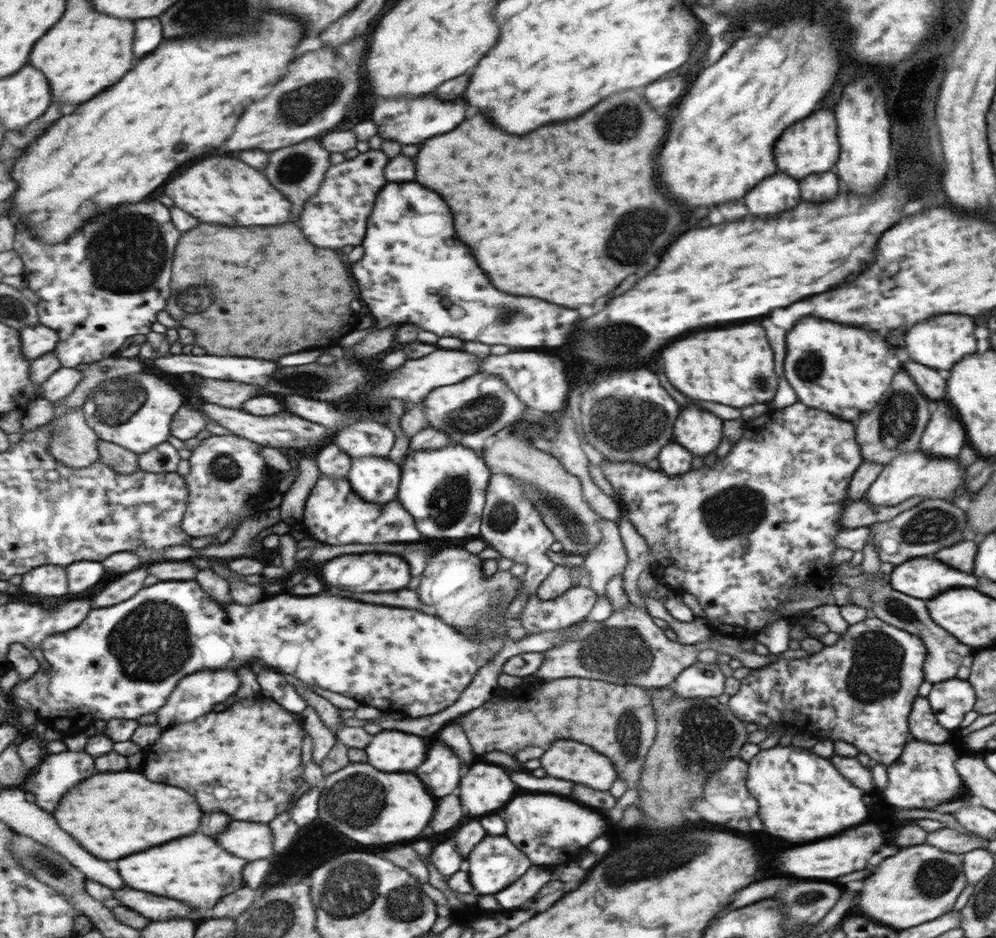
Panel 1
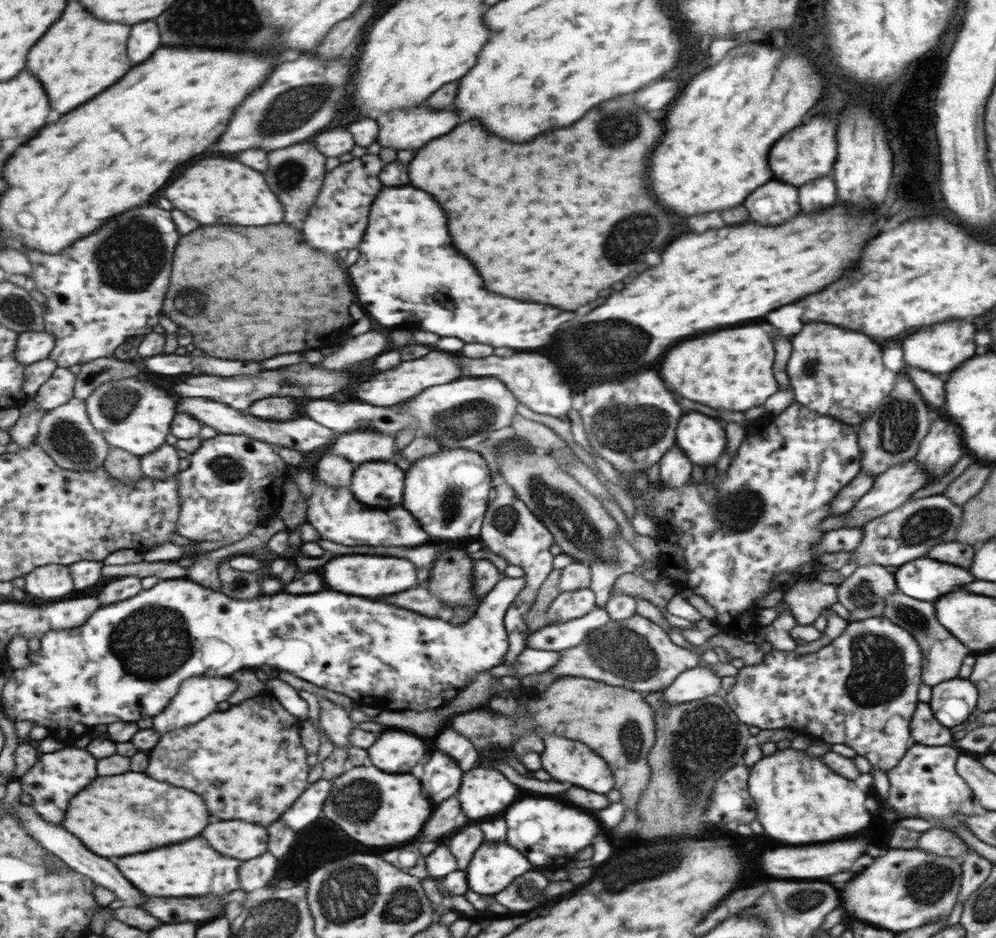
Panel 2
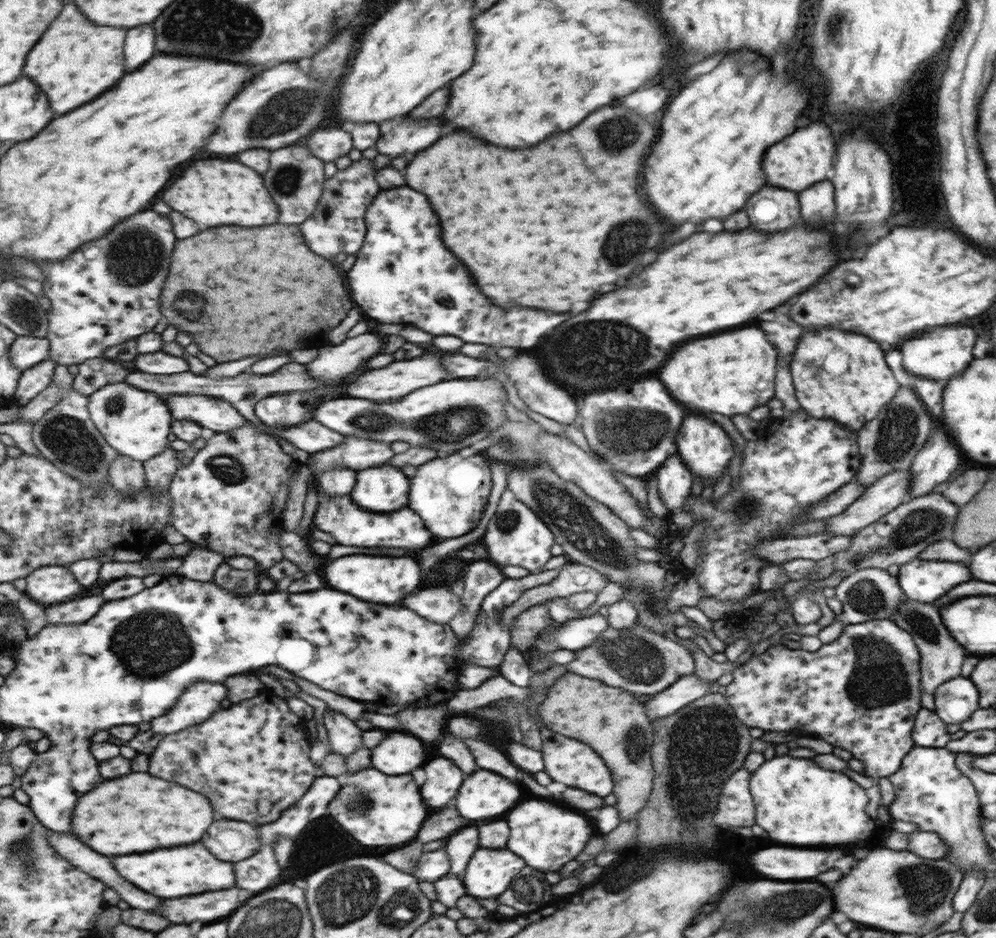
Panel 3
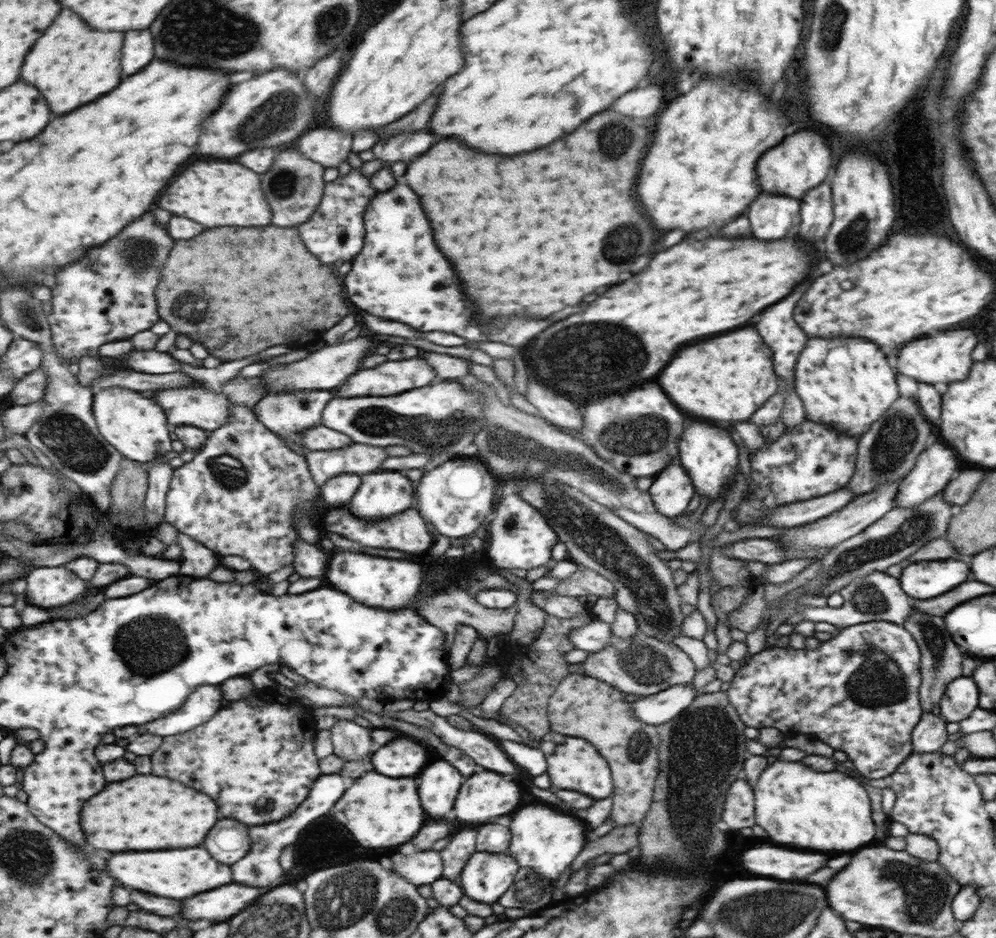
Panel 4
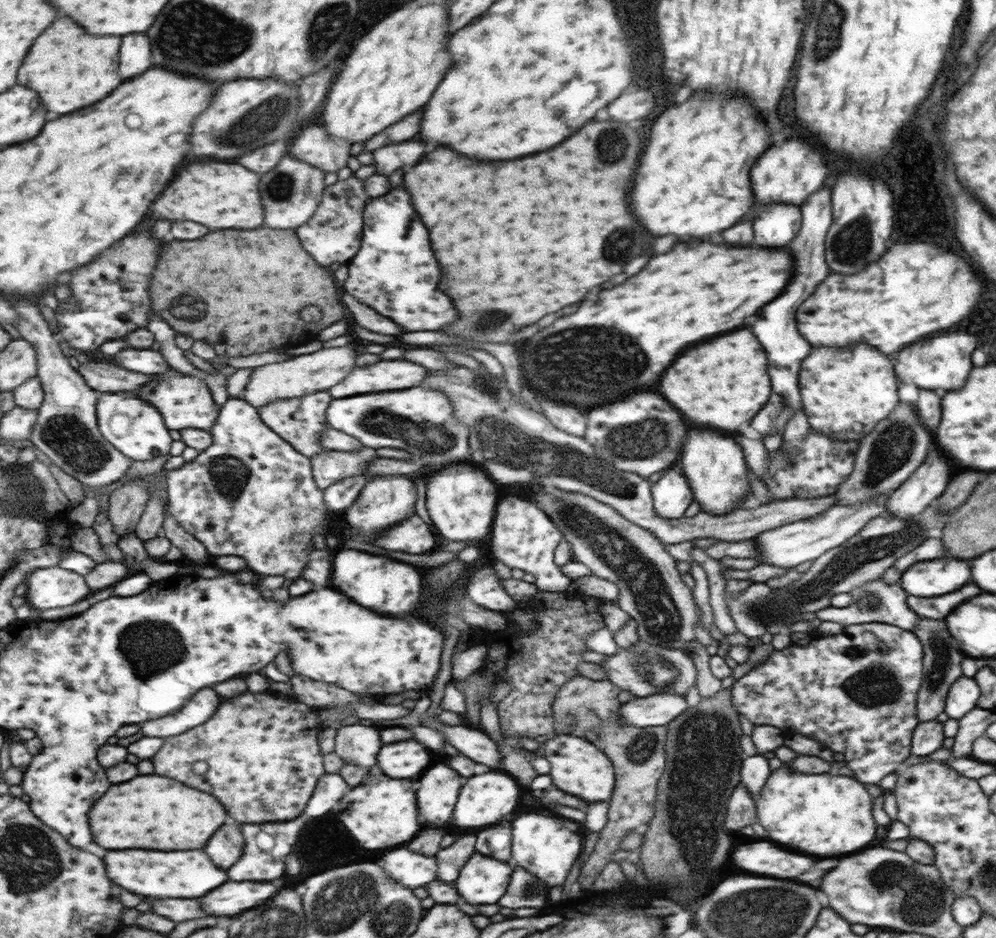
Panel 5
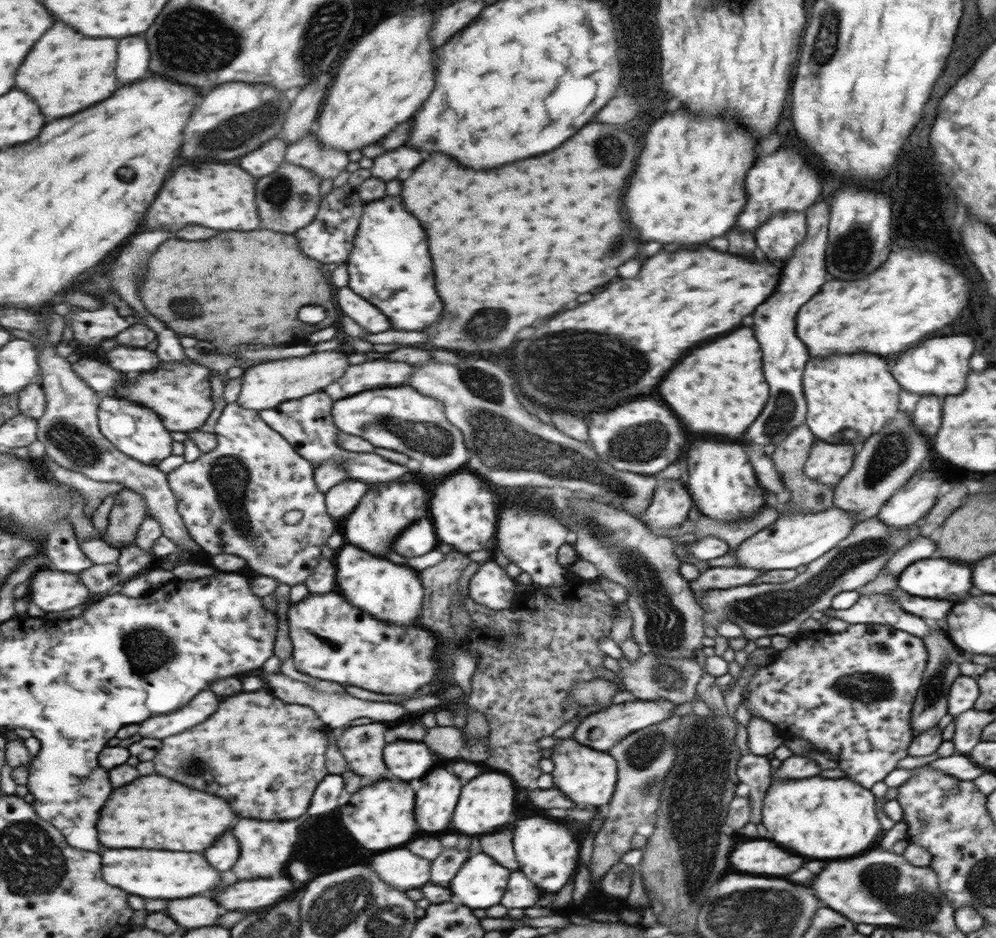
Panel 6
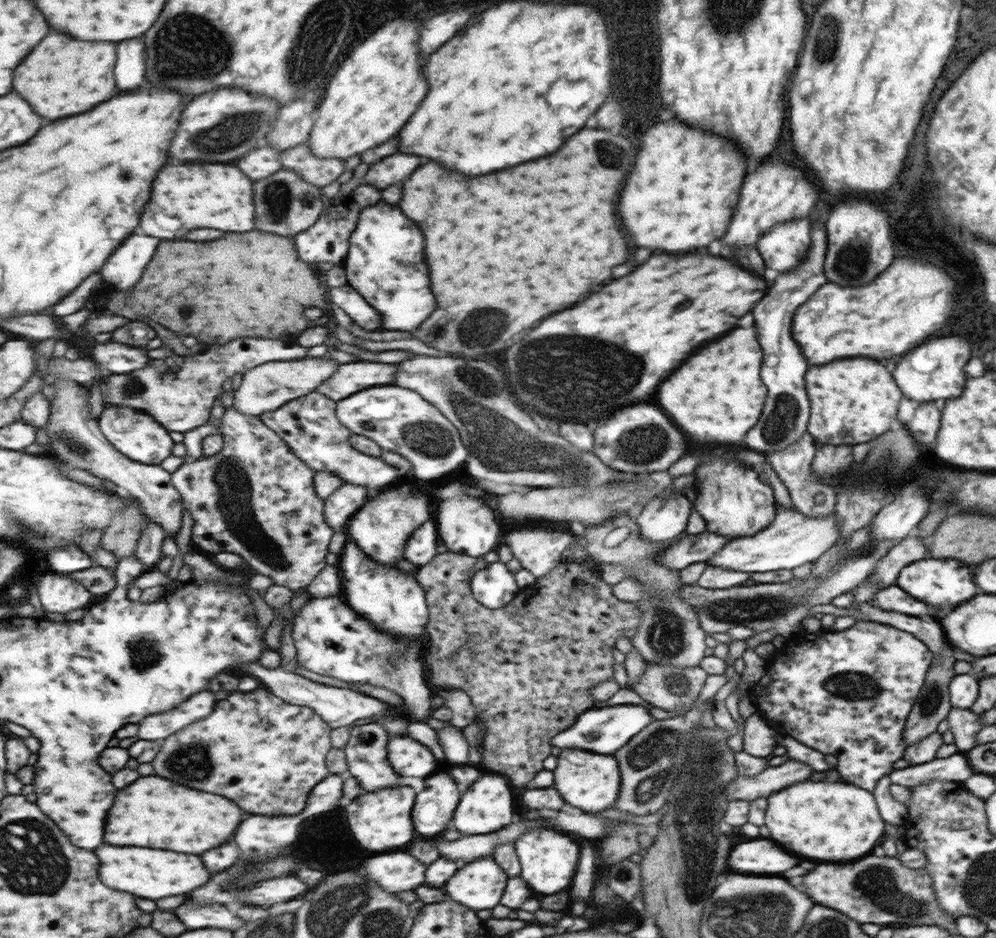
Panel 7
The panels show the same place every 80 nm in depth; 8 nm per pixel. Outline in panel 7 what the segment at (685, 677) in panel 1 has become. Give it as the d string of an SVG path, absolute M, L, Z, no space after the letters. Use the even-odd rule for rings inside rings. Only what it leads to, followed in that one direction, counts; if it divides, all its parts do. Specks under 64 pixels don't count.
M596 705L582 712L576 722L555 734L549 744L559 749L577 748L604 755L613 755L615 751L623 748L629 739L633 738L653 721L649 711L641 705Z

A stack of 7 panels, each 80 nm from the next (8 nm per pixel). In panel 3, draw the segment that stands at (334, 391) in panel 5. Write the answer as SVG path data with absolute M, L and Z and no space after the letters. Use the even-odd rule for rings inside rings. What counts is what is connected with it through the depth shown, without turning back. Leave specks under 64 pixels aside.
M425 354L421 358L415 360L403 360L403 362L393 362L387 368L379 368L379 370L371 370L363 376L357 378L357 382L349 384L347 394L355 396L355 398L367 398L367 400L375 400L375 402L397 402L401 398L405 398L407 394L425 388L425 386L433 386L439 384L447 378L447 370L443 366L443 358L439 354Z

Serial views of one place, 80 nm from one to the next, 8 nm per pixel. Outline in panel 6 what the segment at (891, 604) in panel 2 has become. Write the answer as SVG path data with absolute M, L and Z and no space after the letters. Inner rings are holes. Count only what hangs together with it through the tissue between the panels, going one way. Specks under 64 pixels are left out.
M933 630L923 638L927 660L922 671L921 686L917 689L915 700L911 709L910 720L913 723L913 734L930 730L931 726L937 724L937 720L947 714L948 706L945 706L945 698L948 698L947 690L950 690L951 683L959 676L959 652L949 642L949 638L941 630Z

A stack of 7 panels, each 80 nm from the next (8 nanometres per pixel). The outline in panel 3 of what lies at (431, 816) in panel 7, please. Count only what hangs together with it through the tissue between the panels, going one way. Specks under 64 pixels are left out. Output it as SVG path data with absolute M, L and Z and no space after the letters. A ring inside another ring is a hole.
M447 758L431 760L425 766L425 772L427 782L423 784L423 798L431 808L441 810L443 806L447 806L447 802L453 802L457 798L465 774Z

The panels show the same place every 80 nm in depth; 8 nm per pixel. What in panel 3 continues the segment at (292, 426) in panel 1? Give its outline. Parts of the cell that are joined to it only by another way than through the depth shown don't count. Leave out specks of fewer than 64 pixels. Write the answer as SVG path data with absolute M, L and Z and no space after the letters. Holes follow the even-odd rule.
M169 396L171 412L175 420L192 420L205 430L231 432L247 426L249 419L244 417L230 402L217 396ZM317 419L308 420L286 429L268 426L267 432L272 436L284 438L307 453L321 452L336 447L346 437L344 434L321 424Z

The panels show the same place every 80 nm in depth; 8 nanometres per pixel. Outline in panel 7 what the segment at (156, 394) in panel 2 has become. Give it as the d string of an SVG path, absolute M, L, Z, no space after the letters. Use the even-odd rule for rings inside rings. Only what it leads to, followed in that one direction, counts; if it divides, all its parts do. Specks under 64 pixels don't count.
M107 403L104 404L99 419L103 434L131 460L135 459L147 465L160 465L174 454L175 442L171 438L171 431L149 413L139 412L139 409L119 408L119 406Z

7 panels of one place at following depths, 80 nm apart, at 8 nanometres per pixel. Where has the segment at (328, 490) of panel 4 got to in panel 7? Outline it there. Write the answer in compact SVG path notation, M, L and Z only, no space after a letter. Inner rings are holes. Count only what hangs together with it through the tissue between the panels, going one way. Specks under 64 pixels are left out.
M344 483L339 490L335 490L325 501L327 520L331 520L333 532L343 532L351 520L349 514L355 514L365 504L365 500L367 500L365 486Z

